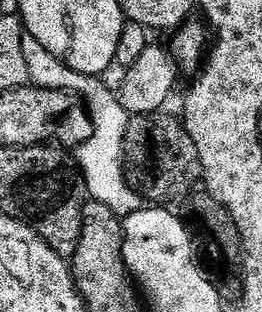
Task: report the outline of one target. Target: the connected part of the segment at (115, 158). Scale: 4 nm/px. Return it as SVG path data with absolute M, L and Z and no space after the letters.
M25 33L22 40L23 55L29 66L28 81L33 86L41 86L47 90L66 90L79 96L86 103L86 109L92 115L92 135L86 144L78 147L78 165L80 173L84 175L84 184L88 187L91 201L106 204L106 208L115 214L127 216L135 210L141 209L142 199L132 185L128 183L128 176L124 172L124 137L130 117L119 97L112 94L106 87L100 86L101 79L91 74L75 74L72 69L58 60L54 52L46 52L34 36Z

